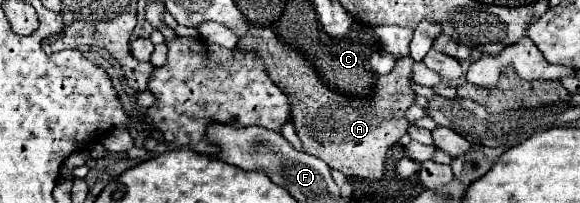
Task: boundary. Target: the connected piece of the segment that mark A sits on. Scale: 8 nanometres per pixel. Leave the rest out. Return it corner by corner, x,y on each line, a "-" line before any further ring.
249,27
247,35
237,43
237,49
247,49
259,55
273,83
289,95
291,121
301,139
303,151
323,159
331,169
339,169
345,177
381,179
387,149
397,143
409,129
405,111
415,103
415,91
409,85
413,59
399,59
389,75
375,81
373,97
357,99
347,93
331,91
317,75
313,63
303,53
283,45
267,27

